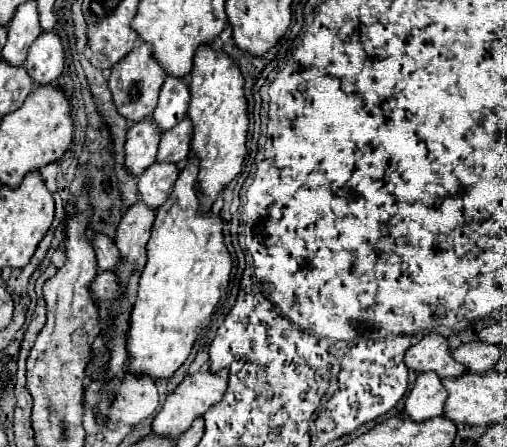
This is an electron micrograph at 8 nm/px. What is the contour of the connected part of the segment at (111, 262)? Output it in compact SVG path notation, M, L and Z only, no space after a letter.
M105 234L91 236L91 242L93 242L95 256L97 256L97 268L99 270L113 270L119 264L119 252L117 252L115 242Z

